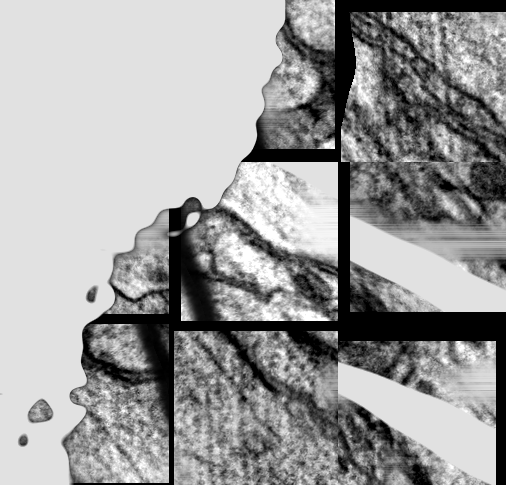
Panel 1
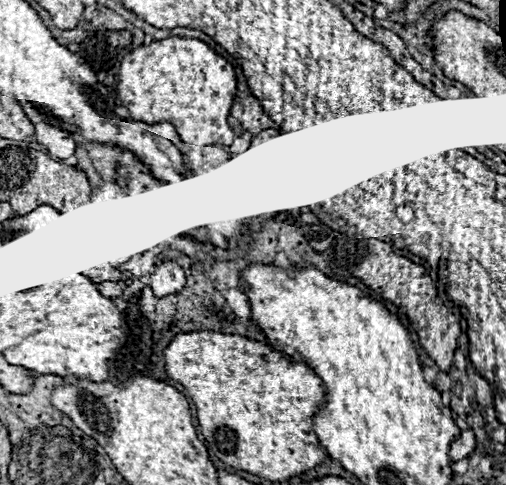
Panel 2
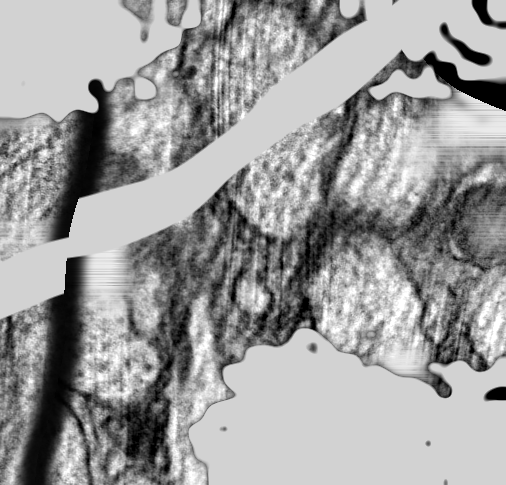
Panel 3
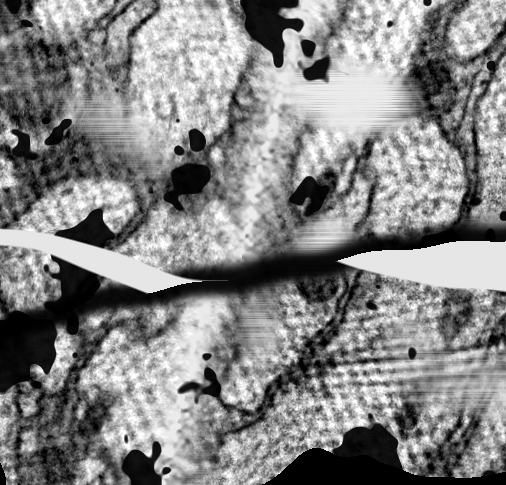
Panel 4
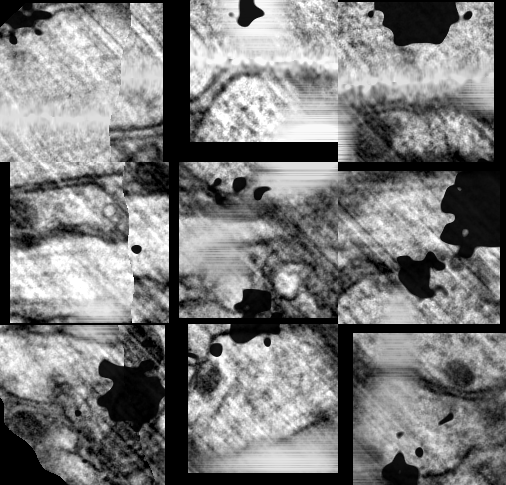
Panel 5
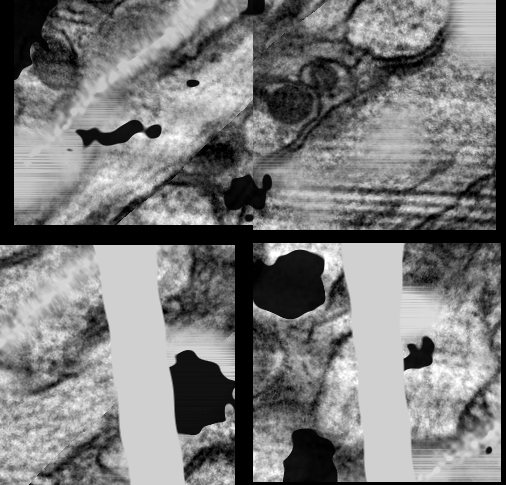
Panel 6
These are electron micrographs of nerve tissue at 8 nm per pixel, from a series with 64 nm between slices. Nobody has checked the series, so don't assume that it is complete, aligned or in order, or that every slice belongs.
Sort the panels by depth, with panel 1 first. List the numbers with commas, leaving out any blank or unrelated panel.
1, 2, 5, 3, 6, 4

